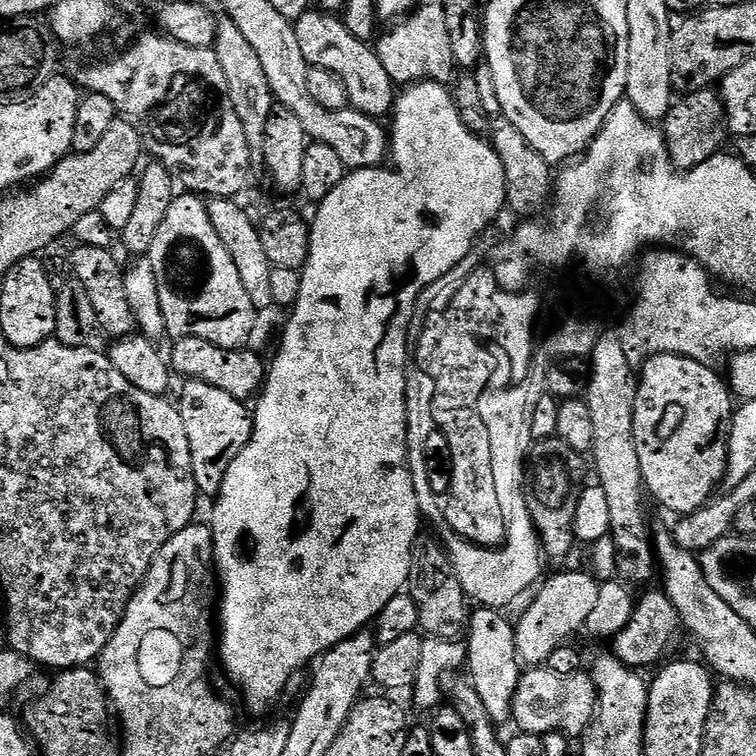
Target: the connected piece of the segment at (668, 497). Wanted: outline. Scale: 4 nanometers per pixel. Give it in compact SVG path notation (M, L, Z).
M662 354L645 360L638 376L634 442L644 487L651 499L679 514L699 513L727 470L734 396L716 370L685 356Z

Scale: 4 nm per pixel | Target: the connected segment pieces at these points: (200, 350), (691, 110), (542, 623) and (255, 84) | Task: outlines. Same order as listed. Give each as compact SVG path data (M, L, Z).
M189 336L173 339L171 343L170 367L177 377L210 382L210 386L218 386L218 390L226 390L226 394L245 402L251 401L263 389L266 360L251 352L251 347L223 348L214 342L206 342L206 338Z
M703 88L681 95L664 117L662 131L673 168L687 170L714 158L725 147L724 139L730 136L721 93L712 88Z
M562 572L552 578L543 581L544 586L539 590L536 598L523 614L520 620L517 619L516 649L519 650L521 661L528 666L540 666L547 663L550 654L557 649L558 645L565 643L572 638L572 634L580 627L585 627L595 603L598 602L599 581L591 574L584 572Z
M220 14L215 17L215 21L214 51L218 63L222 65L222 74L226 74L226 90L230 90L230 102L234 105L234 114L238 114L242 122L242 130L246 130L246 142L252 147L253 153L263 153L266 121L270 119L274 107L270 81L262 71L262 61L258 59L257 52L250 47L250 42L246 42L242 30L234 26L232 19Z

